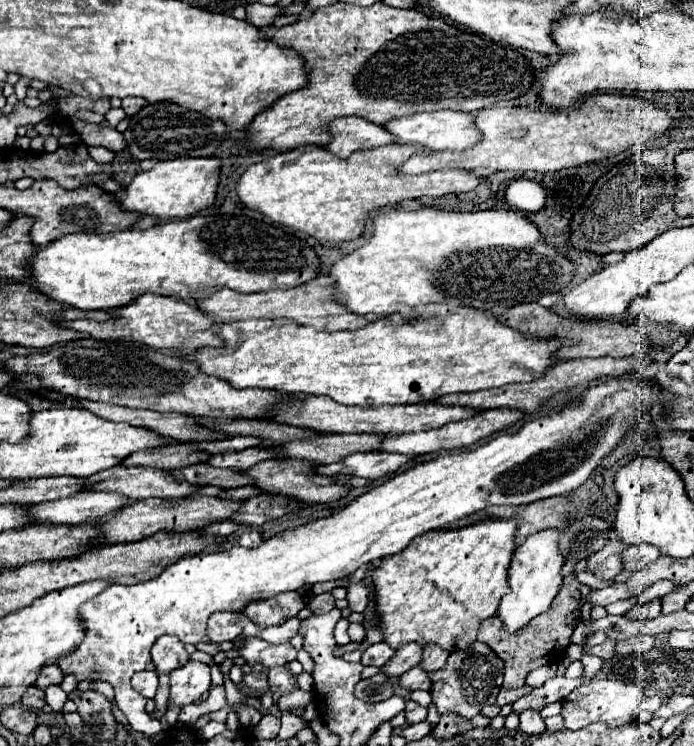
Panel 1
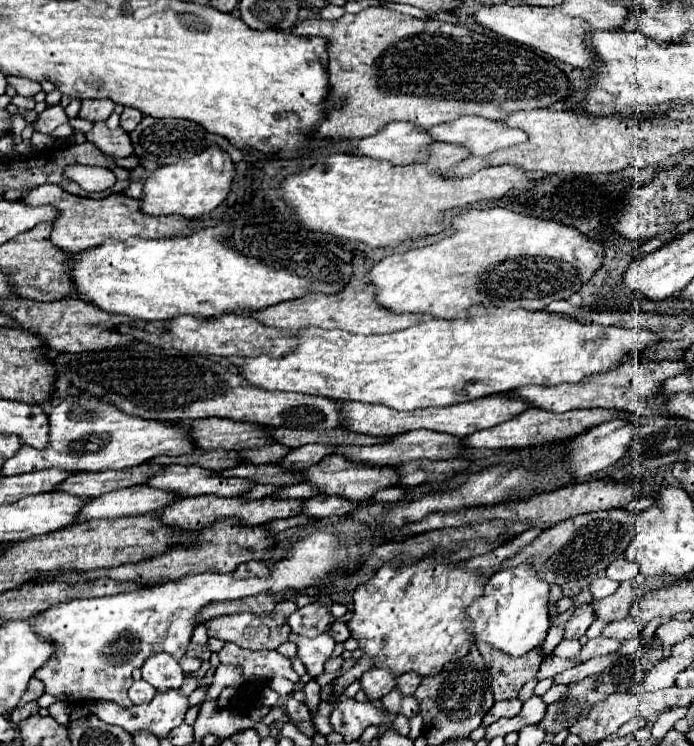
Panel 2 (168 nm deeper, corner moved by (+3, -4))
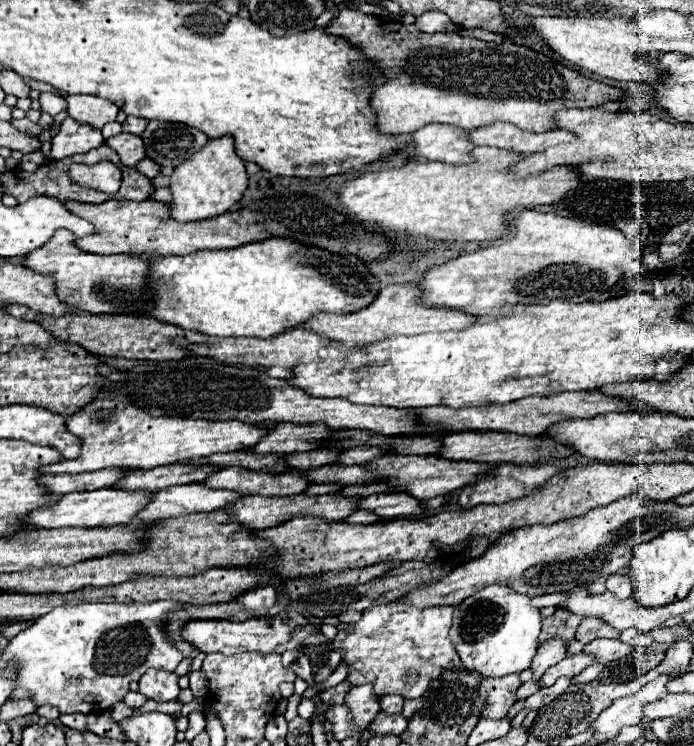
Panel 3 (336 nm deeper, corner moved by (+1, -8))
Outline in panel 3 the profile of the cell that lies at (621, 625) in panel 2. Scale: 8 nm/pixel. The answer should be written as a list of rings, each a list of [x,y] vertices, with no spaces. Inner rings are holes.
[[[598,638],[596,642],[590,642],[584,646],[584,654],[594,656],[594,664],[608,664],[622,656],[628,656],[634,648],[630,644],[624,644],[622,640],[606,640]]]

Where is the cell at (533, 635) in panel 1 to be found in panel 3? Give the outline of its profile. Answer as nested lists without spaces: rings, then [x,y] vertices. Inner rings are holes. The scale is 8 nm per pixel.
[[[510,674],[508,678],[482,678],[480,682],[480,698],[484,700],[482,718],[504,718],[510,706],[516,702],[516,690],[520,686],[518,674]]]

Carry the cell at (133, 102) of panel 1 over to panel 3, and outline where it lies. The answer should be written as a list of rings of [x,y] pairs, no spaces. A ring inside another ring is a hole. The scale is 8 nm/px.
[[[128,116],[122,126],[124,126],[124,132],[130,132],[130,134],[138,134],[140,136],[146,130],[146,124],[148,124],[148,120],[144,120],[144,118]]]

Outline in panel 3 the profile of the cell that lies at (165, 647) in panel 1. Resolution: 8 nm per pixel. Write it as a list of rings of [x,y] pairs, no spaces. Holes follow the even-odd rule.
[[[148,670],[140,678],[138,692],[144,694],[148,700],[156,700],[156,702],[176,700],[180,694],[178,676],[174,672],[166,672],[166,670]]]

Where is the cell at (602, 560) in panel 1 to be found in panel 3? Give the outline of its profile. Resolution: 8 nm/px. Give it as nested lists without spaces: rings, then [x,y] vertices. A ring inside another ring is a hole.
[[[556,608],[556,612],[552,616],[542,620],[542,632],[540,632],[538,644],[544,644],[544,642],[554,640],[554,638],[560,638],[560,640],[566,640],[566,642],[574,640],[574,634],[576,634],[580,620],[582,620],[580,616],[568,614],[568,610]]]

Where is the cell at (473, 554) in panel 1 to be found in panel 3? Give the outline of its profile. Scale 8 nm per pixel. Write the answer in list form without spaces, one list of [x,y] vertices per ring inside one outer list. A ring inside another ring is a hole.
[[[404,602],[376,604],[362,612],[362,618],[352,624],[340,624],[332,640],[332,650],[344,650],[344,664],[348,666],[346,682],[350,686],[374,684],[376,696],[398,694],[402,698],[420,698],[430,680],[438,678],[442,670],[460,668],[448,630],[452,626],[454,606],[436,606],[416,610]]]

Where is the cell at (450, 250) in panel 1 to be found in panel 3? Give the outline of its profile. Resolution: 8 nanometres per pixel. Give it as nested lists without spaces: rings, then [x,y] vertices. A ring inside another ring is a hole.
[[[524,210],[512,222],[516,228],[516,236],[504,238],[498,246],[482,248],[470,254],[462,254],[456,260],[448,260],[446,264],[432,268],[424,274],[418,282],[422,286],[422,302],[426,306],[440,306],[440,308],[456,308],[472,316],[480,318],[496,318],[498,310],[506,304],[548,304],[552,300],[568,300],[568,302],[584,302],[594,294],[602,294],[610,290],[624,274],[626,266],[638,262],[644,254],[644,244],[638,240],[628,238],[618,228],[606,224],[590,224],[578,218],[564,218],[552,212],[536,212]]]

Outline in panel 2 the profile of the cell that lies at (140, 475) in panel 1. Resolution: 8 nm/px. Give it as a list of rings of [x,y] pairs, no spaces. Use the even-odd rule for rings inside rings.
[[[164,466],[156,476],[148,478],[146,486],[174,492],[176,496],[240,496],[250,490],[252,482],[242,482],[240,478],[218,478],[216,472],[198,466]]]

